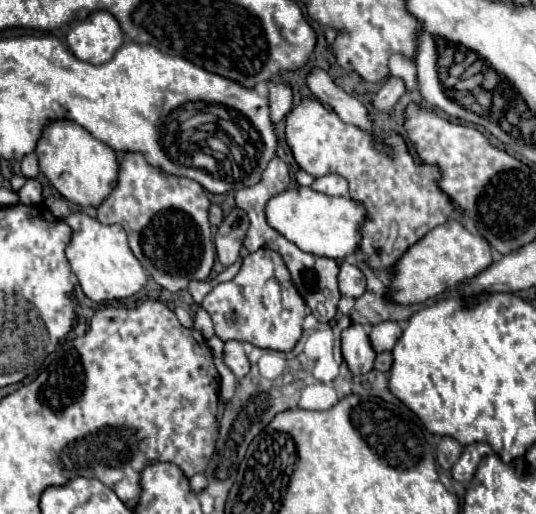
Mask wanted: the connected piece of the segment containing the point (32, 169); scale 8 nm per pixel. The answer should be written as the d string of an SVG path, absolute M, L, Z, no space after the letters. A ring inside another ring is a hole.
M36 154L24 156L24 160L22 160L22 164L20 164L20 170L22 170L22 174L24 174L26 178L36 178L36 174L38 174L38 160L36 160Z

